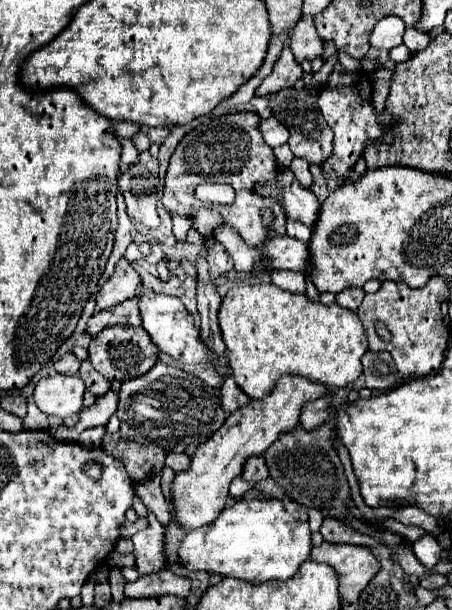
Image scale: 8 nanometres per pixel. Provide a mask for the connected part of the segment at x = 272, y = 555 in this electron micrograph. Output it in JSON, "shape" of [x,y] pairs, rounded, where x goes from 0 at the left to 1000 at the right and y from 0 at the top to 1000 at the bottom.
{"shape":[[[628,813],[619,820],[527,820],[509,833],[496,833],[469,859],[416,872],[394,908],[398,921],[420,934],[456,934],[465,941],[575,957],[646,948],[664,925],[686,915],[686,902],[690,872],[681,862],[681,836]]]}

